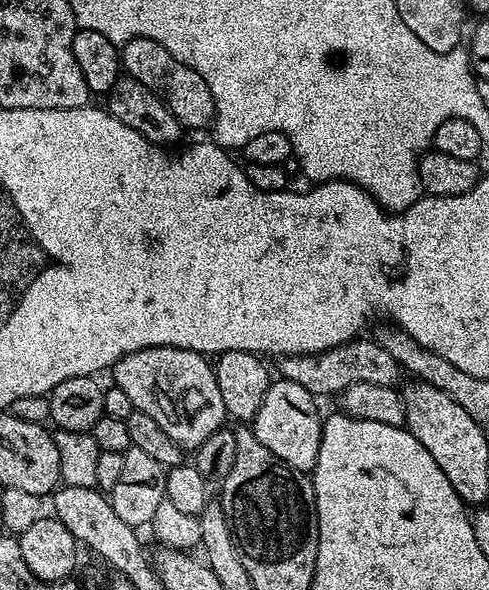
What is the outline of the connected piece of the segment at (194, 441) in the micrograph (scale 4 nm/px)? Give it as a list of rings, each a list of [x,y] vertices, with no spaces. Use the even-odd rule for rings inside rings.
[[[153,346],[144,348],[140,352],[125,354],[117,364],[112,367],[113,385],[125,392],[128,400],[132,400],[135,410],[145,412],[152,416],[152,420],[160,423],[160,428],[180,444],[183,451],[193,452],[198,449],[212,432],[223,429],[228,415],[224,408],[224,399],[220,397],[220,384],[216,384],[216,376],[211,359],[205,354],[197,354],[194,350],[185,350],[175,346]]]

